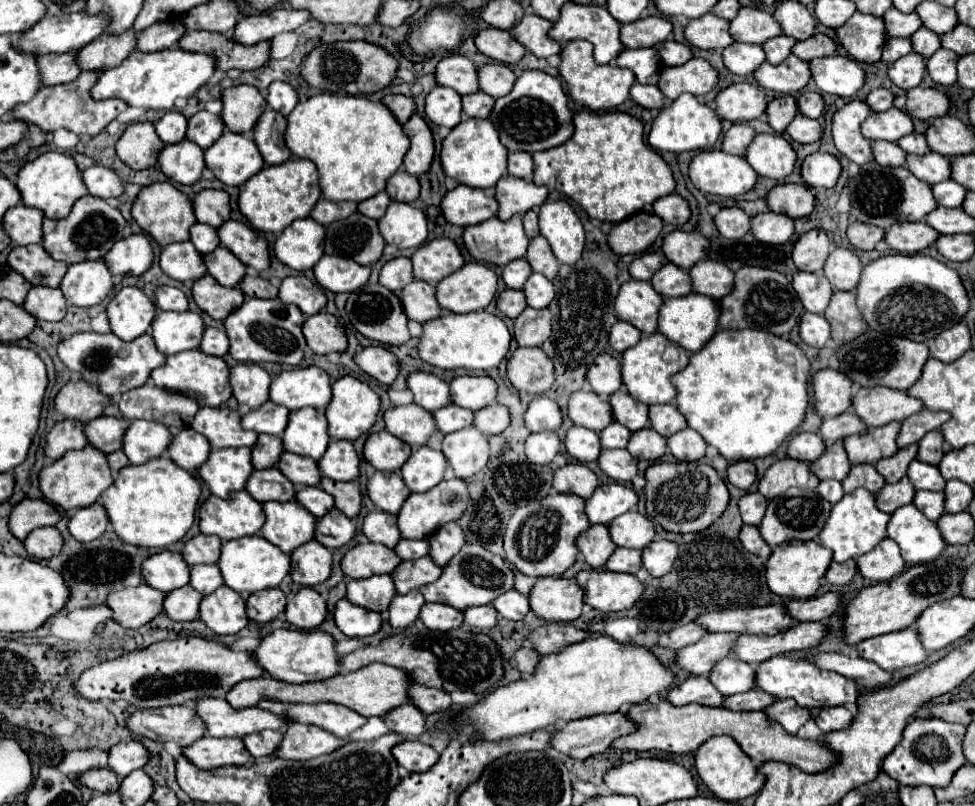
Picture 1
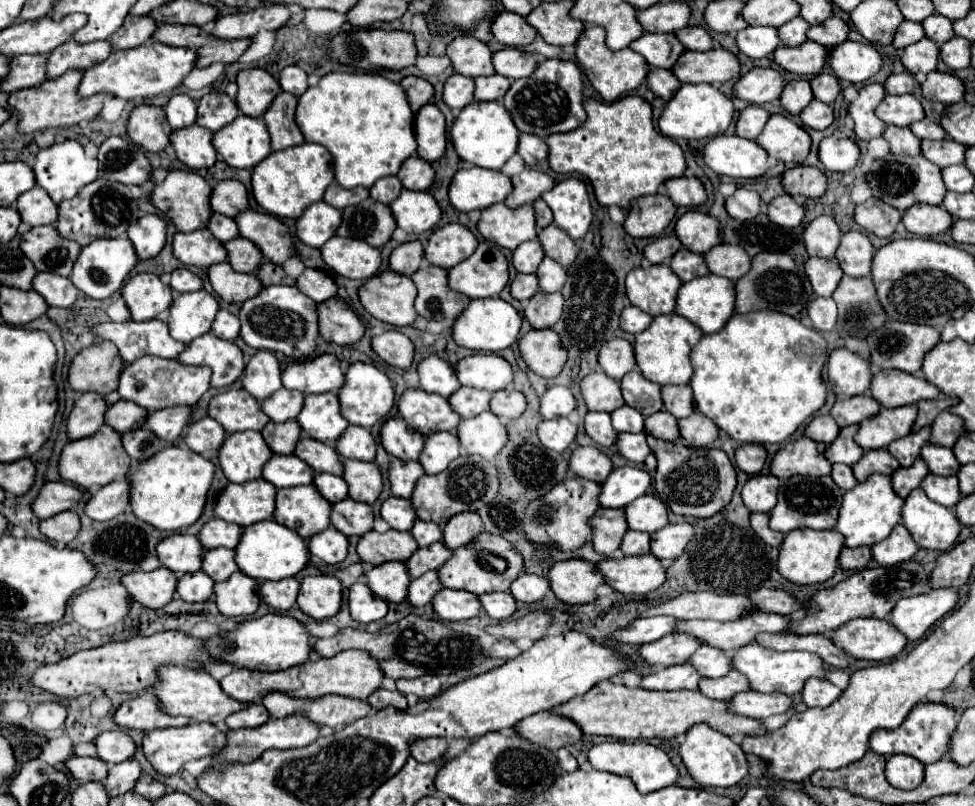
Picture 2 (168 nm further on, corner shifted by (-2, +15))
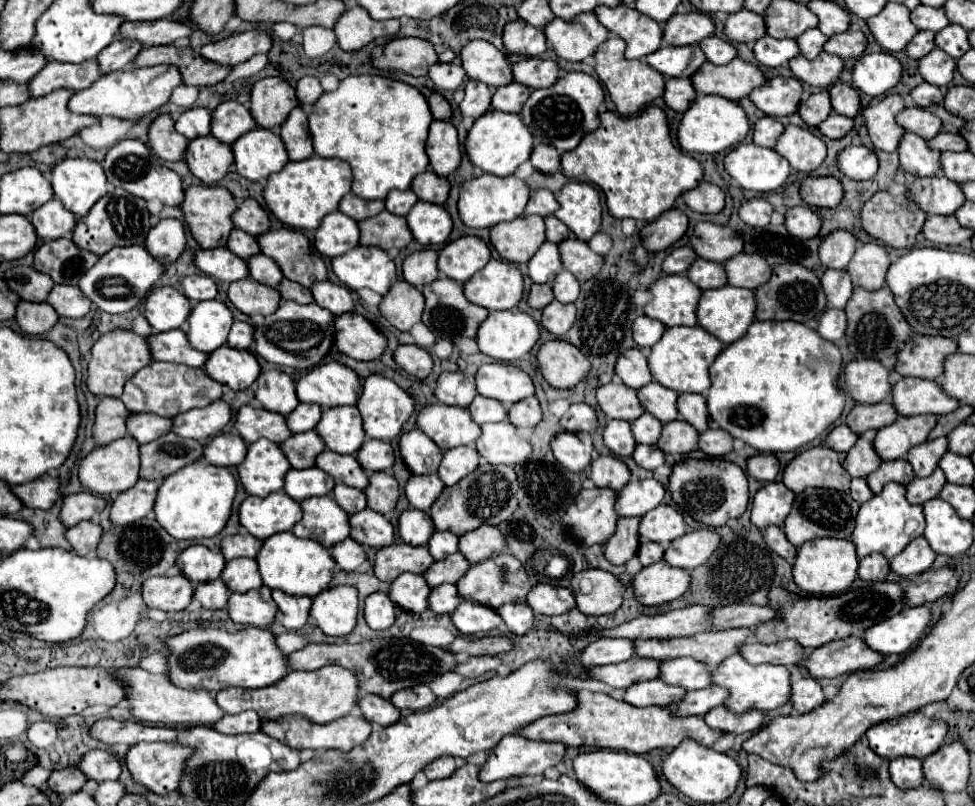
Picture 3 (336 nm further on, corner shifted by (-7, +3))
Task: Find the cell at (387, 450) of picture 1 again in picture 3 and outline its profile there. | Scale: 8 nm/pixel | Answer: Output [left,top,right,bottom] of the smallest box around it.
[399,429,443,475]

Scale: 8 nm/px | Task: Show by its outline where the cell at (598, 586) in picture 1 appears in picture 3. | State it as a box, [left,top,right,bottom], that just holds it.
[633,561,689,605]

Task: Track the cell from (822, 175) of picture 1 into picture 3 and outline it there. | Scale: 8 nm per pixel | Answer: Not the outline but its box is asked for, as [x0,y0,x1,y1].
[839,145,879,179]

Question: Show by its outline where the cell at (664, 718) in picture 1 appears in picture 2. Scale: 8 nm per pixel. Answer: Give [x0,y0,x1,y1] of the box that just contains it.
[552,681,762,741]

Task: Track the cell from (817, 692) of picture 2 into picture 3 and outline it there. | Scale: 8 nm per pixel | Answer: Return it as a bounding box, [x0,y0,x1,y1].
[791,677,825,713]

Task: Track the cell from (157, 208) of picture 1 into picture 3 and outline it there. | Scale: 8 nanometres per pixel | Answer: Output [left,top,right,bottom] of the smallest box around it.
[181,185,237,249]

